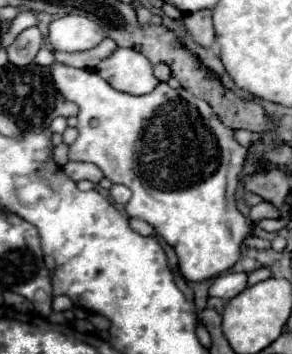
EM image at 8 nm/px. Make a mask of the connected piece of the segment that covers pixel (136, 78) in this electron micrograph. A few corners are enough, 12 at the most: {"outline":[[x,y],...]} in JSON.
{"outline":[[117,47],[95,73],[113,89],[147,95],[159,85],[149,59]]}

